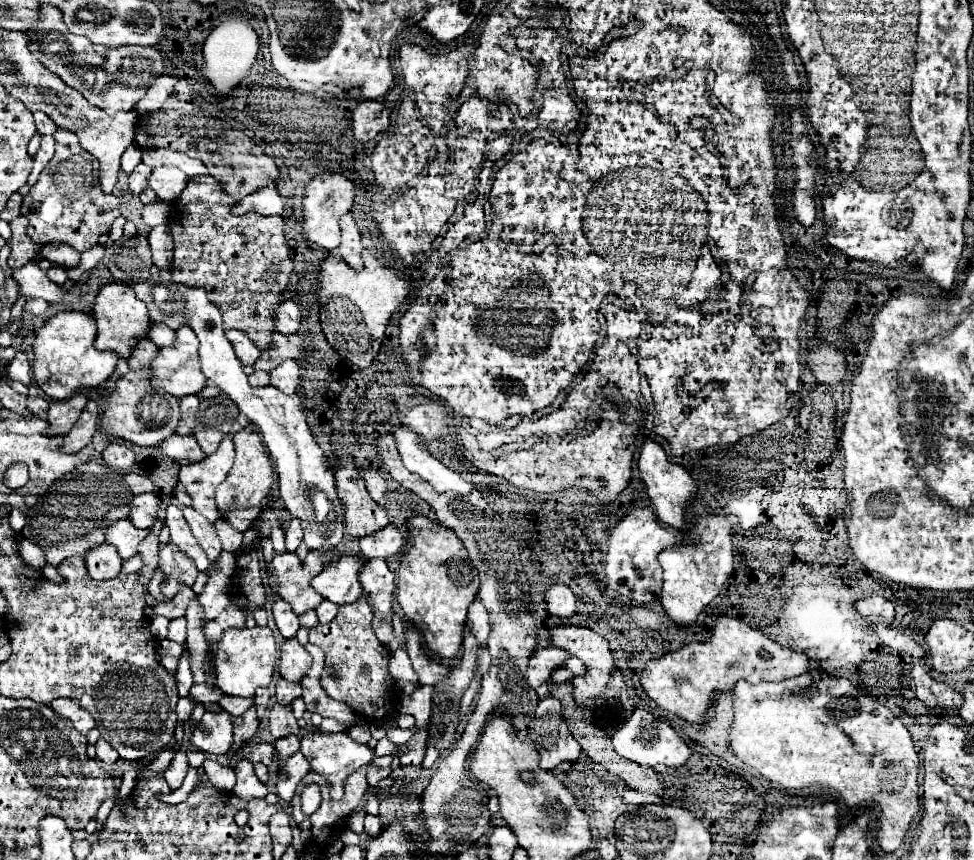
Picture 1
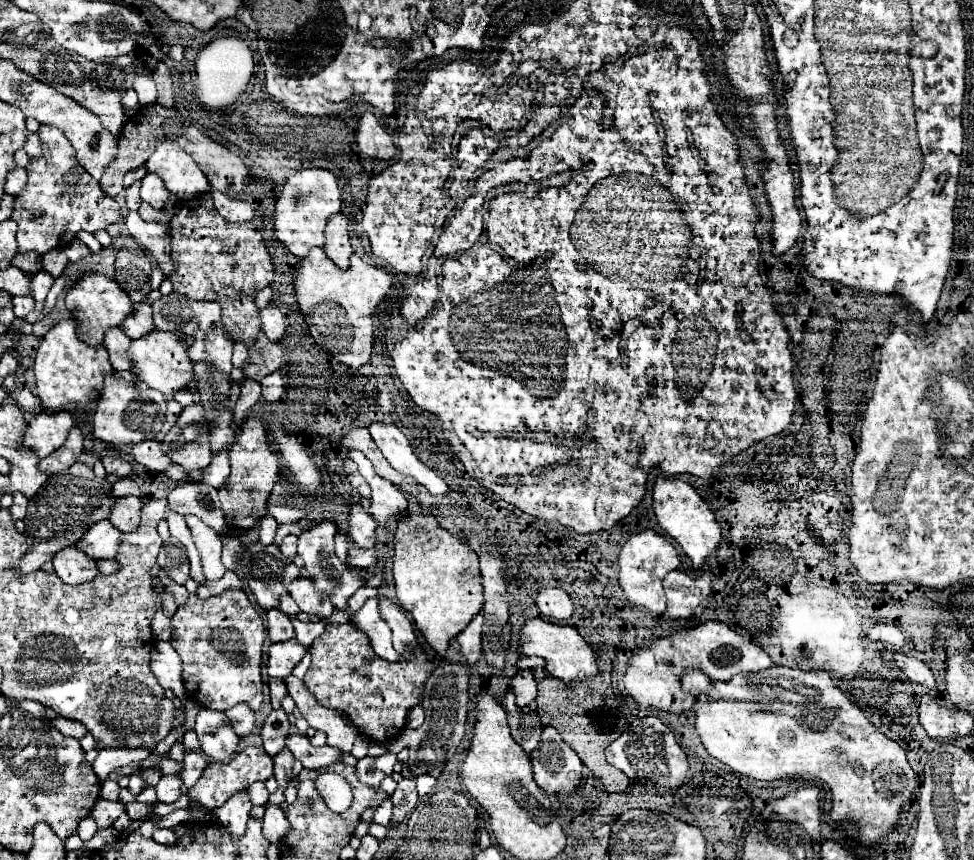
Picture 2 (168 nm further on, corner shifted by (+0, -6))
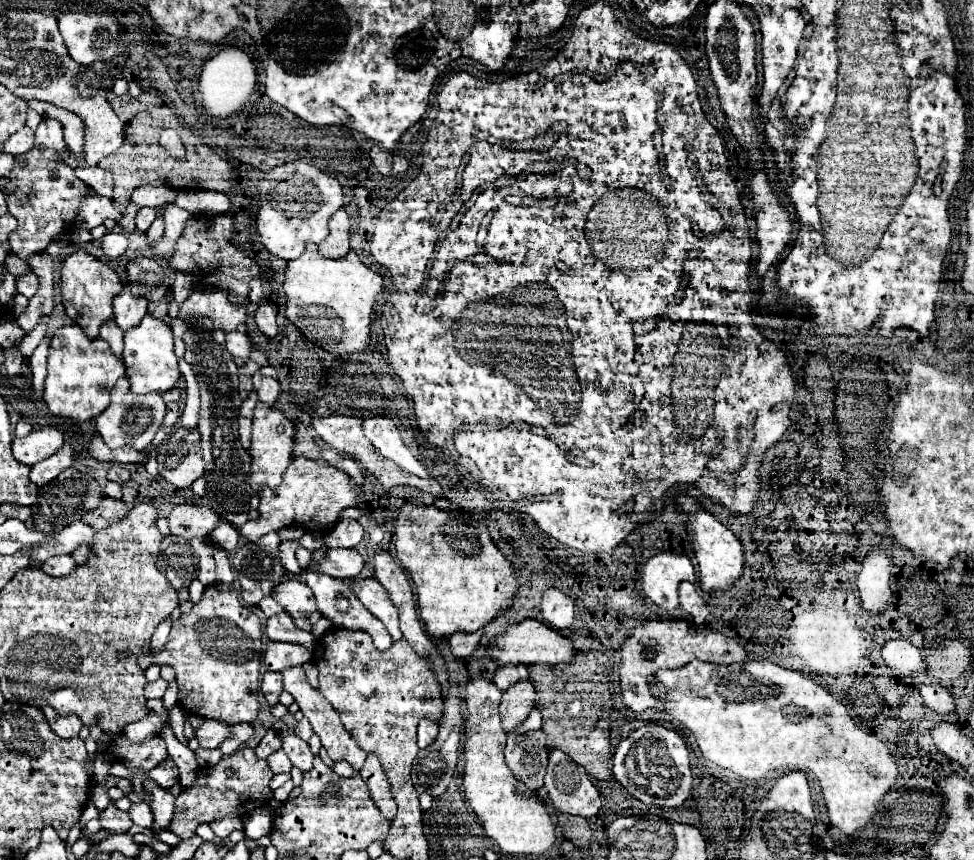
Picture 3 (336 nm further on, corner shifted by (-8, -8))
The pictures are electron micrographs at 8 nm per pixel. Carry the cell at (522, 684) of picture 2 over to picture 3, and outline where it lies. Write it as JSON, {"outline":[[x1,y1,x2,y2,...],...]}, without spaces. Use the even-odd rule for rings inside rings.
{"outline":[[529,680,515,682,507,692,503,692,503,698,501,698,501,704,499,704,503,730,513,732,527,718,527,714,533,708,535,708,535,688,533,688,533,684]]}

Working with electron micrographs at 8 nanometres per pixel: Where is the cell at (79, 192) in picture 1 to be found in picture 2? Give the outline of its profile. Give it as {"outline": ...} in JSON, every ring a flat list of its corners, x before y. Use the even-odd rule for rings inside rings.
{"outline":[[41,126,37,136,43,140,43,158,27,164,27,186,15,196,13,220,17,222,17,244,19,252,37,252,45,254,51,250,65,248,71,240,79,236,79,232,105,230,109,224,119,222,123,218,119,204,109,198,101,186,79,166,75,158,75,150,65,134,55,126]]}

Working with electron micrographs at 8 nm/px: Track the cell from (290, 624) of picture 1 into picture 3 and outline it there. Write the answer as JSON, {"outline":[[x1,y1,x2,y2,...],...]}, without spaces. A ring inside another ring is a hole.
{"outline":[[277,614,277,616,271,616,265,624,265,634,269,640,275,640,275,642,291,642,291,644,299,644,299,646,305,646,307,650,313,650,313,644,315,644,315,638,311,632,305,632,305,630,299,630,293,622,293,618,289,614]]}

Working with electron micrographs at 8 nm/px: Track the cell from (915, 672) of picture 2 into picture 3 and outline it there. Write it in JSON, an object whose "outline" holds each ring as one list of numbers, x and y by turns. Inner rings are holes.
{"outline":[[921,686,919,690,925,706,929,706,933,712,939,712,943,716,949,716,955,712,953,696,943,686]]}

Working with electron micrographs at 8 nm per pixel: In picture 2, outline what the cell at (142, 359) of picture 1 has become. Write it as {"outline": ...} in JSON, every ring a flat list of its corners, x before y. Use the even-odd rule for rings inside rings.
{"outline":[[111,328,105,334,105,348,109,350,109,358,115,370,131,370,133,362,127,358,127,350,129,350,131,338,127,338,127,334,123,334,121,328]]}

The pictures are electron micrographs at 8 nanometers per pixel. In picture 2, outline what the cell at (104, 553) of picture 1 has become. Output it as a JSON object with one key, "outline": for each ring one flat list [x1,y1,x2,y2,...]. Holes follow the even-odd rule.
{"outline":[[63,548,53,558,55,574,67,584,83,584,101,576,95,558,87,558,83,550]]}

